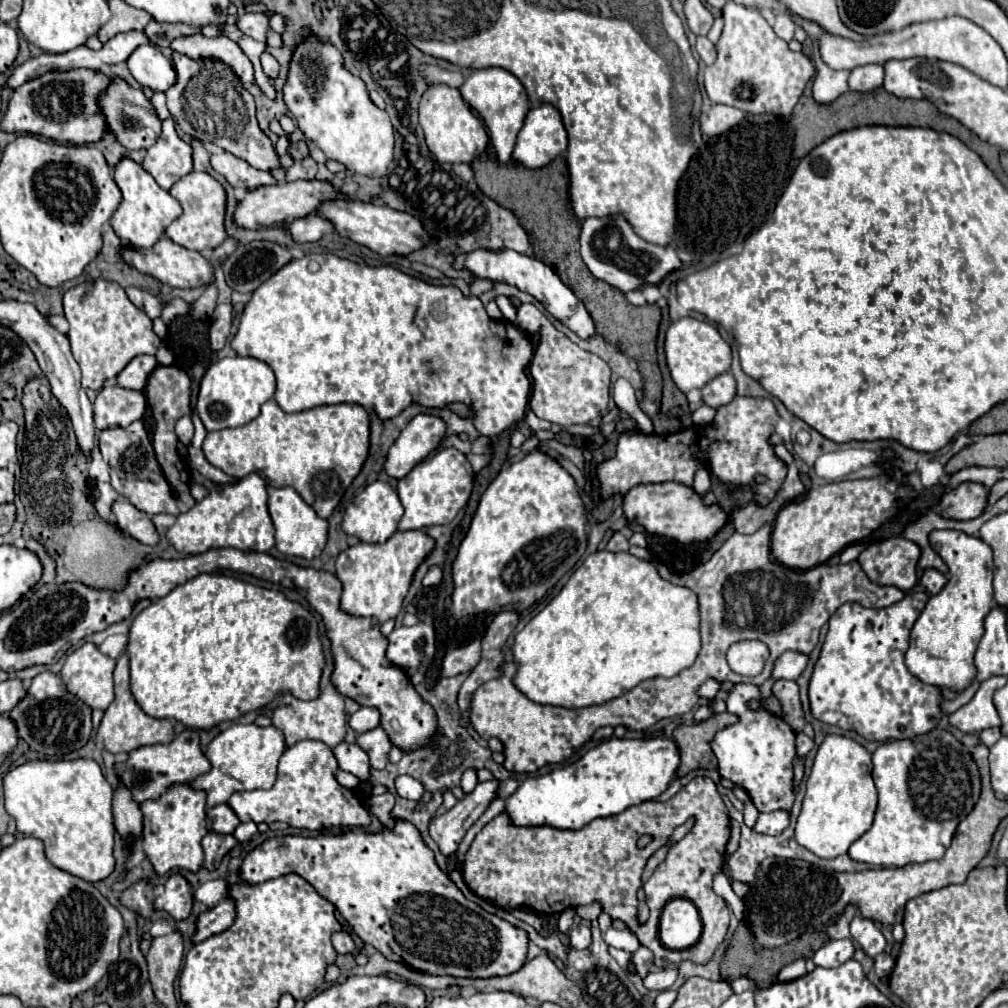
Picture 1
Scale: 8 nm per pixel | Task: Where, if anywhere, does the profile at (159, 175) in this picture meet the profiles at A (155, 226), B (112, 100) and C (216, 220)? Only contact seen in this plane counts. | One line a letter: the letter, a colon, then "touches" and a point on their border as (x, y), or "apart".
A: touches (153, 178)
B: touches (157, 138)
C: touches (179, 178)

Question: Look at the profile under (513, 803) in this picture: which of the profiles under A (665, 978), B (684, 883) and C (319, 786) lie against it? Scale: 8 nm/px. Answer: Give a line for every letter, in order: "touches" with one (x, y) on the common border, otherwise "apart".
A: apart
B: touches (580, 827)
C: apart

